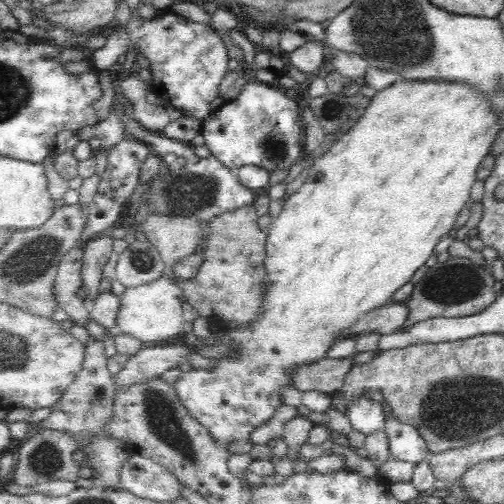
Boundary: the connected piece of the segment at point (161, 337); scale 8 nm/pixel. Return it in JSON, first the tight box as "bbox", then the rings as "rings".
{"bbox":[114,276,184,346],"rings":[[[164,276],[150,284],[128,287],[119,296],[120,303],[116,315],[114,332],[117,335],[131,336],[142,343],[142,346],[156,346],[183,332],[182,303],[184,296],[178,285]]]}

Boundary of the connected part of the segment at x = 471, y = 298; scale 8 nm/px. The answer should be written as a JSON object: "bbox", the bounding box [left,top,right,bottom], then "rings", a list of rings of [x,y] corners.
{"bbox":[404,257,498,328],"rings":[[[450,257],[444,262],[437,262],[415,284],[414,294],[410,297],[410,301],[406,302],[410,309],[410,316],[408,316],[408,322],[405,323],[404,328],[412,328],[414,324],[430,318],[452,319],[483,312],[498,298],[494,284],[496,284],[496,280],[490,270],[476,265],[466,258]]]}

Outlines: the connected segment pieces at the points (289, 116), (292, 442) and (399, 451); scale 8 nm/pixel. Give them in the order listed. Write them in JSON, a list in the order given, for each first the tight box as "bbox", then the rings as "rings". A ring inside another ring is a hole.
[{"bbox":[202,82,306,173],"rings":[[[264,82],[248,83],[242,93],[233,101],[223,104],[220,110],[211,111],[202,123],[202,136],[205,145],[224,166],[235,173],[238,168],[252,164],[273,173],[277,169],[290,170],[292,165],[306,156],[303,148],[303,127],[300,120],[301,105],[284,94],[284,89],[278,89]]]},{"bbox":[283,417,315,470],"rings":[[[296,417],[284,425],[283,440],[288,449],[287,457],[290,458],[297,470],[305,468],[306,459],[301,455],[302,446],[307,443],[311,430],[315,424],[306,417]]]},{"bbox":[385,415,430,465],"rings":[[[388,415],[385,425],[390,459],[417,465],[430,454],[426,441],[411,424],[404,424]]]}]

